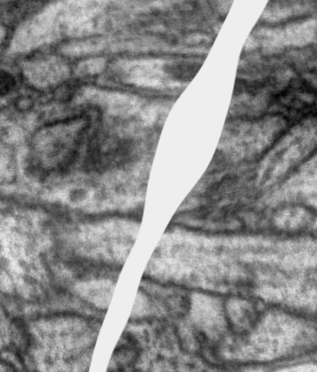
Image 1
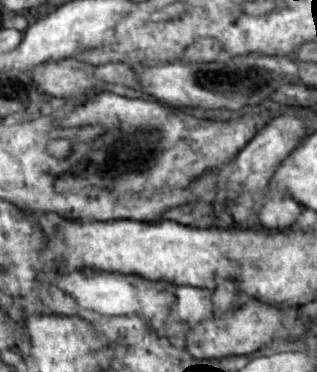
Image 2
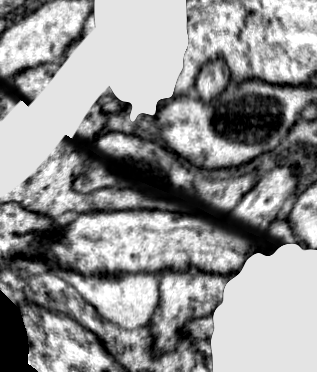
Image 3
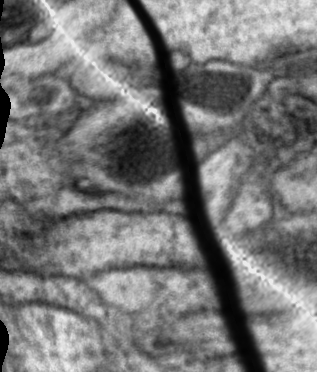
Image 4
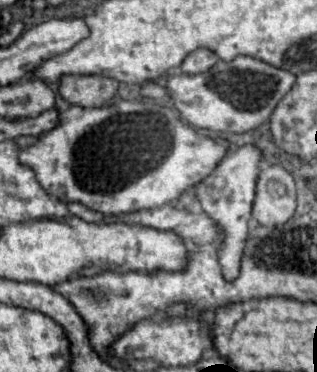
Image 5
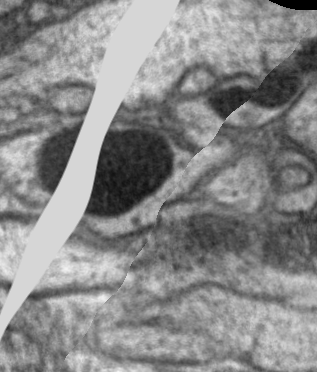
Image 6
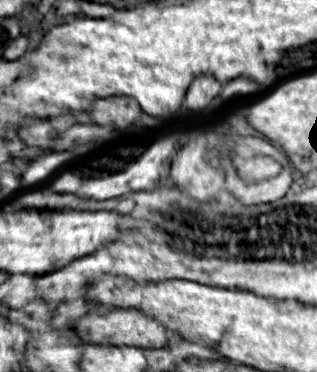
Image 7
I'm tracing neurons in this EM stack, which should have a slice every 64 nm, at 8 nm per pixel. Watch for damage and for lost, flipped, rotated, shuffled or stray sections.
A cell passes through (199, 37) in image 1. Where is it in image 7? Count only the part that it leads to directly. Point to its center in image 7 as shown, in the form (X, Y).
(203, 92)

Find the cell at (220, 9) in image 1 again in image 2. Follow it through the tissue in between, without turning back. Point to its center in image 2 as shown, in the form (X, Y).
(254, 8)

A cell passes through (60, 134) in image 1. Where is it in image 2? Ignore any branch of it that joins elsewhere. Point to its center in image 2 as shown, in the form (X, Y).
(59, 148)

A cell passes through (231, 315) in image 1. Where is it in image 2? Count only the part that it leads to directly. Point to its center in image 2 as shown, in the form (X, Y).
(226, 298)

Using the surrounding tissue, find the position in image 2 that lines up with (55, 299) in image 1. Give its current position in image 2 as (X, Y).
(60, 301)

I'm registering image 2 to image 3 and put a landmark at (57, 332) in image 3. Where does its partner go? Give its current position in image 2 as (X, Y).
(40, 330)

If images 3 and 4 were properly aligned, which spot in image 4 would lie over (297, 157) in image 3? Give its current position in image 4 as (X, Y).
(262, 122)

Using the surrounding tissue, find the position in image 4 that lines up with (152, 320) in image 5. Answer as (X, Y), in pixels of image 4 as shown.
(187, 313)

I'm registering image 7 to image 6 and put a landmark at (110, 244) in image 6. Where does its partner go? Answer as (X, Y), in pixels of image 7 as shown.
(102, 204)

